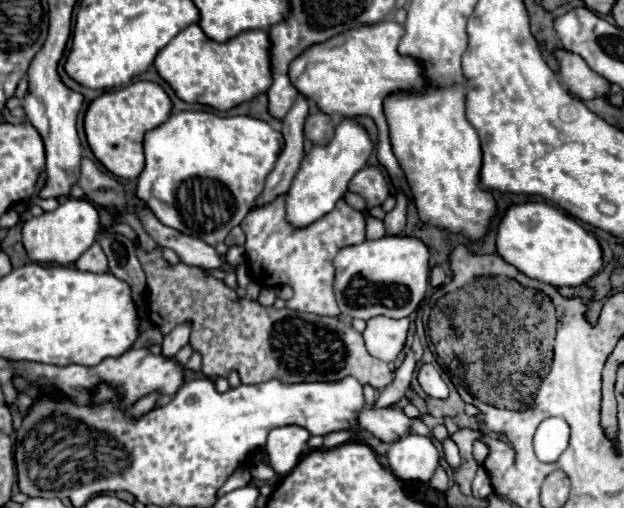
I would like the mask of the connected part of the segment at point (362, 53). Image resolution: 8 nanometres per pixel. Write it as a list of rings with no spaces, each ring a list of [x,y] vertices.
[[[392,20],[360,26],[348,32],[342,32],[332,40],[306,48],[298,58],[290,62],[290,68],[288,68],[292,86],[302,96],[308,96],[308,100],[314,102],[324,114],[342,116],[342,118],[354,118],[354,116],[374,118],[382,136],[382,146],[378,146],[378,160],[388,170],[392,184],[397,190],[396,206],[384,218],[388,234],[398,234],[406,226],[408,199],[400,190],[400,181],[404,178],[404,172],[400,170],[392,154],[392,146],[388,140],[388,126],[382,112],[382,100],[390,92],[422,90],[426,84],[420,62],[408,56],[400,56],[396,52],[396,46],[402,36],[404,36],[404,28]]]

